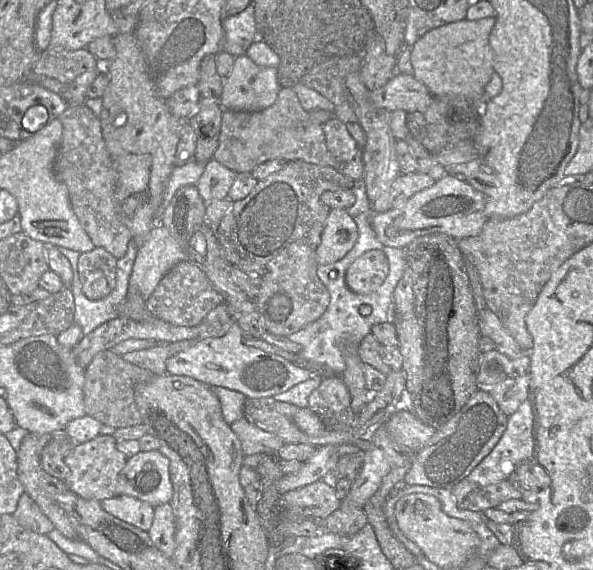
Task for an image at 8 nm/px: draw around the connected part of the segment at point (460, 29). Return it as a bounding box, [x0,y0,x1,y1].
[410,16,495,104]

